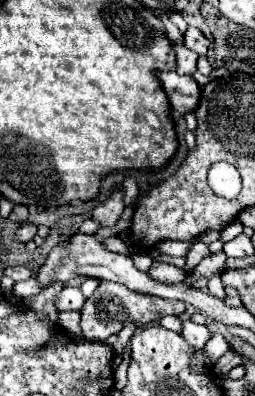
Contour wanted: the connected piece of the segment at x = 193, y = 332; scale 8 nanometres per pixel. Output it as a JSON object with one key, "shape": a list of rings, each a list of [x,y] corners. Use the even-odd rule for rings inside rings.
{"shape":[[[184,320],[184,328],[182,328],[182,336],[188,344],[192,344],[196,350],[202,350],[206,346],[206,342],[210,340],[212,332],[206,326],[194,324],[190,320]]]}

